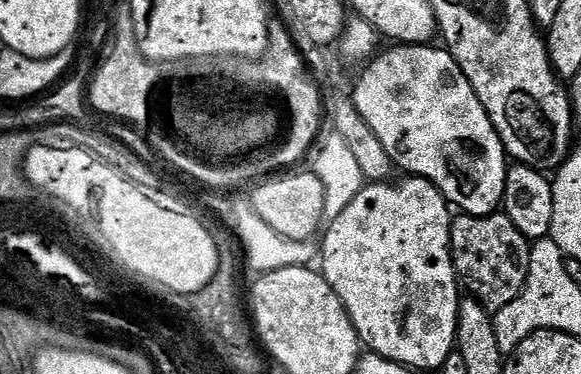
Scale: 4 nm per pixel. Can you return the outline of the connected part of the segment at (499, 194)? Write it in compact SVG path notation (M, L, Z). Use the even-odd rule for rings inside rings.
M403 44L390 47L393 48L390 52L383 53L384 51L382 51L380 54L374 55L364 65L364 68L366 67L365 73L362 74L358 82L356 80L352 85L353 105L357 107L357 112L365 120L370 132L375 134L375 138L379 138L379 142L383 142L383 150L387 150L387 154L391 154L394 165L400 171L402 168L402 173L410 176L421 176L425 180L431 181L444 194L450 205L466 216L492 216L502 207L505 198L505 179L510 170L510 165L505 164L505 160L507 161L505 147L483 106L483 102L479 102L471 82L463 74L459 62L455 62L455 58L444 47L433 47L429 44Z

